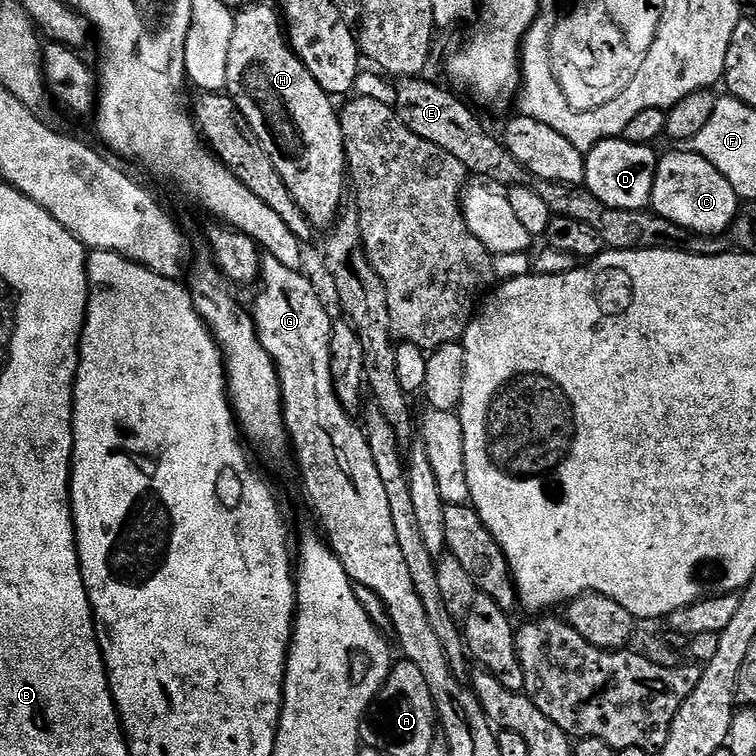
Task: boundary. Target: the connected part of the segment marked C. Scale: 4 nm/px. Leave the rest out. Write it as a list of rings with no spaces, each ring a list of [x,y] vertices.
[[[668,152],[659,157],[652,191],[651,211],[697,236],[719,237],[727,233],[742,208],[740,195],[706,158],[697,152]]]

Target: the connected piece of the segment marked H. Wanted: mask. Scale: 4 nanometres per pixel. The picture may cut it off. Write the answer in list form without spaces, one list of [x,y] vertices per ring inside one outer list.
[[[253,2],[248,8],[241,8],[235,13],[234,34],[230,41],[229,65],[226,69],[226,78],[228,79],[226,92],[232,97],[232,100],[238,106],[238,110],[242,110],[242,114],[246,118],[246,122],[250,122],[250,126],[254,130],[254,134],[258,138],[258,142],[262,142],[262,146],[266,150],[266,154],[270,154],[270,162],[274,162],[274,166],[278,170],[278,174],[282,174],[282,182],[286,182],[286,188],[290,190],[290,194],[294,198],[294,202],[306,214],[308,221],[311,222],[313,229],[327,229],[329,225],[335,221],[338,213],[341,211],[344,200],[344,182],[346,186],[346,177],[348,171],[348,155],[344,152],[344,135],[342,134],[342,126],[340,125],[340,113],[333,97],[322,90],[322,86],[318,86],[318,82],[314,82],[314,74],[310,74],[310,70],[306,70],[306,66],[292,51],[291,43],[286,35],[285,25],[282,23],[282,16],[275,7],[271,8],[268,4],[260,4]]]

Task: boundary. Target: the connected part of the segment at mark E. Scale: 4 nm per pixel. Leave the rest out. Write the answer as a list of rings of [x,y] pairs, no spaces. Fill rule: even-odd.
[[[406,76],[397,79],[394,84],[394,107],[398,118],[418,138],[426,138],[426,142],[434,142],[434,146],[446,150],[446,154],[458,158],[462,166],[467,168],[473,177],[489,176],[496,186],[520,186],[525,183],[524,168],[510,154],[510,150],[499,139],[488,133],[488,128],[472,113],[472,108],[464,100],[459,100],[452,92],[439,88],[436,84],[424,80],[420,76]]]

